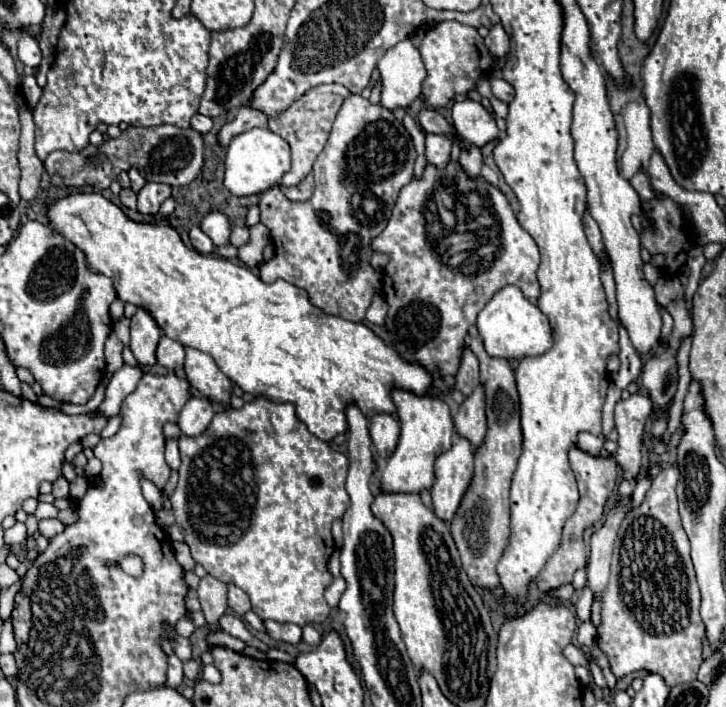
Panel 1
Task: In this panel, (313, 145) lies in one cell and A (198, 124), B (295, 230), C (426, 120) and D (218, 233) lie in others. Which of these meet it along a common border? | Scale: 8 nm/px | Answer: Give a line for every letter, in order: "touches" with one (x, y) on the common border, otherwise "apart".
A: apart
B: touches (329, 133)
C: apart
D: apart

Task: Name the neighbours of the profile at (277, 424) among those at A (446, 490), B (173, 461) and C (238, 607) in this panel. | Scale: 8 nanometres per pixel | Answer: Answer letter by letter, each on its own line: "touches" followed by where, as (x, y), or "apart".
A: apart
B: touches (179, 454)
C: touches (242, 590)

